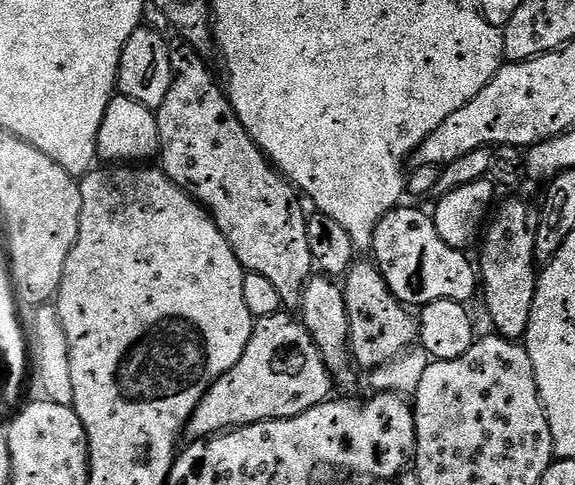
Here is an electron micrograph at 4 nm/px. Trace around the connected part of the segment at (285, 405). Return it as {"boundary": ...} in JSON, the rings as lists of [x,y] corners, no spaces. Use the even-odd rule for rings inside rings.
{"boundary":[[[282,310],[254,323],[243,358],[207,390],[191,414],[187,432],[193,440],[204,440],[255,422],[295,418],[330,399],[333,388],[335,381],[311,334],[296,315]]]}

